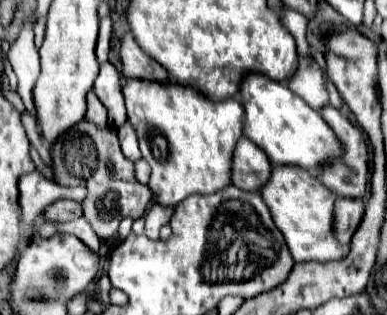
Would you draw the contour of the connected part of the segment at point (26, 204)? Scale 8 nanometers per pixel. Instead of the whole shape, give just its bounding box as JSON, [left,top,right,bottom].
[18,171,86,239]

